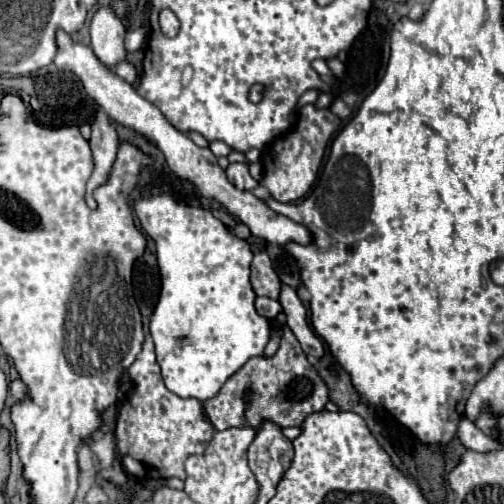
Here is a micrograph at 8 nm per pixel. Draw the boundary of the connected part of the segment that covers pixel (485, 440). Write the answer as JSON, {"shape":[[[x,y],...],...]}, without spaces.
{"shape":[[[462,418],[460,426],[458,426],[458,438],[462,440],[462,444],[470,450],[476,450],[476,452],[488,452],[494,450],[494,448],[500,448],[496,446],[496,442],[486,436],[480,428],[476,428],[468,418]]]}

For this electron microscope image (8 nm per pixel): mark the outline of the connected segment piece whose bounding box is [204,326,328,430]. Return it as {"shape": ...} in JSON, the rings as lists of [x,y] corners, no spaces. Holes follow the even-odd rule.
{"shape":[[[282,326],[282,332],[284,334],[280,340],[280,348],[274,356],[250,358],[222,386],[222,390],[214,398],[204,402],[204,410],[216,430],[244,428],[244,426],[258,430],[264,420],[270,420],[282,428],[300,426],[308,414],[324,410],[324,404],[328,402],[328,388],[324,380],[308,362],[304,350],[300,348],[290,328]],[[246,394],[250,394],[250,402],[244,400]]]}

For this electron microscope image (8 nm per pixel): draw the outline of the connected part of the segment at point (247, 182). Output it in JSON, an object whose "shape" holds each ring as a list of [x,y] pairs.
{"shape":[[[240,162],[228,164],[228,168],[224,172],[226,172],[228,180],[240,190],[252,190],[252,188],[258,186],[258,182],[248,172],[248,164],[240,164]]]}

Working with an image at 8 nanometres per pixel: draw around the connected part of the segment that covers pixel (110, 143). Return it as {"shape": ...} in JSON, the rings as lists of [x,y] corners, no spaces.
{"shape":[[[98,108],[94,122],[92,122],[92,138],[90,138],[90,146],[92,146],[92,154],[94,154],[94,172],[88,180],[88,188],[86,188],[86,204],[90,208],[96,208],[96,200],[94,200],[94,190],[106,182],[106,176],[116,160],[116,150],[118,150],[118,134],[116,128],[110,120],[110,116]]]}

